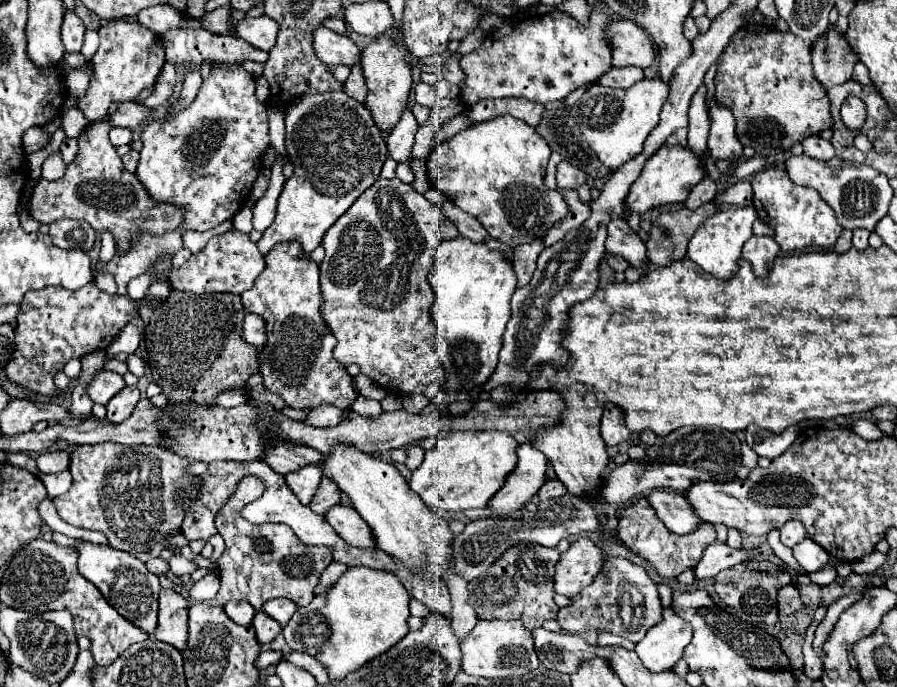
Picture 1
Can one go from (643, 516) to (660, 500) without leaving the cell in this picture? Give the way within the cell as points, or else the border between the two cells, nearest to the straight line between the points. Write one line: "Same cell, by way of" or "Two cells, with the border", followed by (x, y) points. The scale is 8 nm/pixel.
Two cells, with the border (644, 497), (646, 504), (653, 508), (655, 515), (662, 521), (662, 524), (669, 531), (677, 535), (691, 533), (702, 522)

